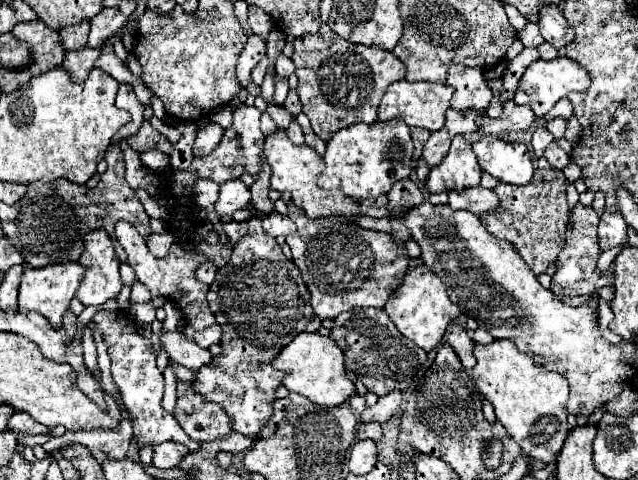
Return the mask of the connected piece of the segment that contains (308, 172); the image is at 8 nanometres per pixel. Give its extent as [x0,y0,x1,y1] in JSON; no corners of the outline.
[264,130,362,220]

